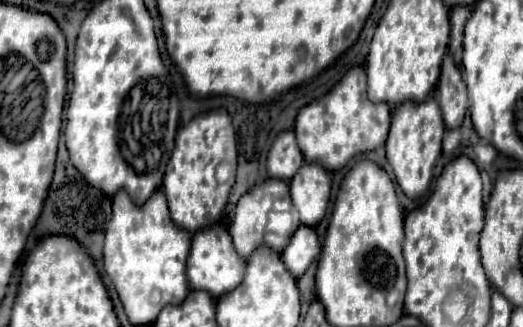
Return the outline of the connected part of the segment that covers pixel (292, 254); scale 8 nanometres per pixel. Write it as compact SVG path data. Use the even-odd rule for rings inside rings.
M302 225L290 239L286 253L282 253L282 261L286 269L298 279L306 273L306 269L316 261L320 255L320 241L314 229Z

